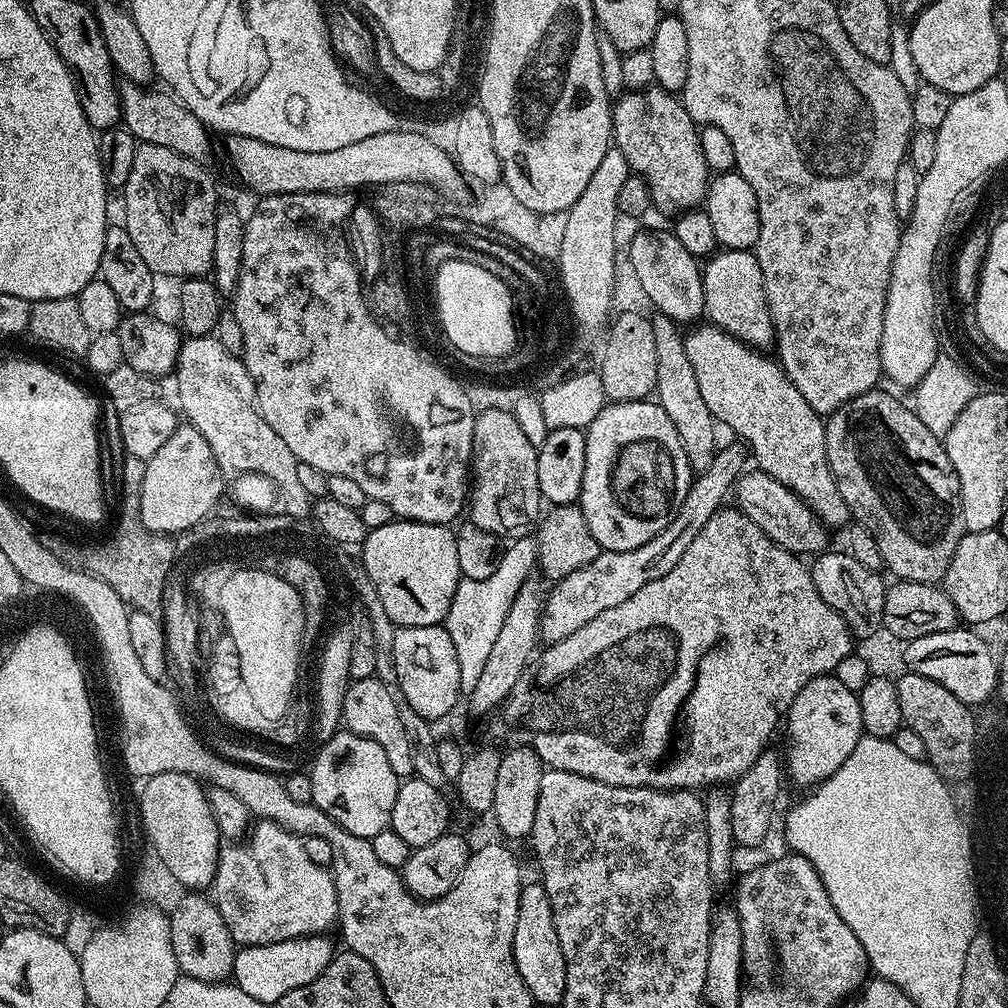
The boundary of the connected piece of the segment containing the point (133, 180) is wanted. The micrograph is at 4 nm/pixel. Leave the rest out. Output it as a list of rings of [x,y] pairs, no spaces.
[[[140,144],[134,154],[134,170],[122,189],[124,196],[124,220],[122,226],[130,234],[138,254],[150,266],[153,274],[168,274],[187,278],[207,277],[212,270],[214,258],[214,222],[218,211],[216,184],[203,163],[186,158],[166,146]]]

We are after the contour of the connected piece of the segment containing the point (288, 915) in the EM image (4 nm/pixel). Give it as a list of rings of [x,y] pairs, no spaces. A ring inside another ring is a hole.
[[[257,819],[251,825],[250,831],[239,842],[228,842],[221,847],[218,866],[216,867],[216,877],[210,885],[210,899],[215,904],[218,914],[222,914],[222,922],[226,922],[226,930],[230,930],[232,942],[237,946],[249,948],[250,946],[262,946],[263,944],[273,944],[274,942],[286,942],[299,936],[319,936],[327,933],[328,927],[337,923],[340,915],[338,908],[338,894],[331,871],[322,866],[317,866],[306,854],[306,846],[301,837],[294,835],[290,830],[278,826],[269,820]]]

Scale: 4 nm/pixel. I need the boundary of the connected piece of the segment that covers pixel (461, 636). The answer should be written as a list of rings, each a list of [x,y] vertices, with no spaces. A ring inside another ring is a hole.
[[[508,568],[508,572],[494,570],[490,578],[461,579],[459,586],[454,590],[454,602],[450,602],[450,610],[443,625],[450,634],[450,642],[454,642],[454,650],[458,654],[461,689],[471,690],[477,684],[490,650],[502,631],[502,622],[506,622],[506,613],[509,612],[517,594],[516,572],[512,572],[512,568]]]

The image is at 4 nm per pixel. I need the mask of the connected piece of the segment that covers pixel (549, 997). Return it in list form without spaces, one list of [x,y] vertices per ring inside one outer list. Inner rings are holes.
[[[525,883],[520,889],[518,923],[514,925],[512,957],[518,966],[518,974],[522,974],[522,982],[526,982],[526,990],[530,990],[533,1001],[537,1005],[563,1005],[564,991],[566,990],[566,962],[562,958],[562,942],[558,942],[558,930],[554,930],[554,910],[550,910],[550,898],[546,894],[543,883]]]

